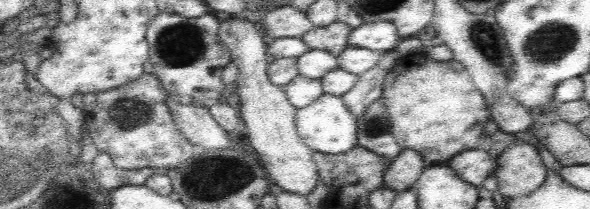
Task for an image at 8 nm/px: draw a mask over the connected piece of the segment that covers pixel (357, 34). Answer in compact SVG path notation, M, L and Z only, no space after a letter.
M363 21L348 35L348 45L382 53L392 50L399 40L394 24L385 21Z

